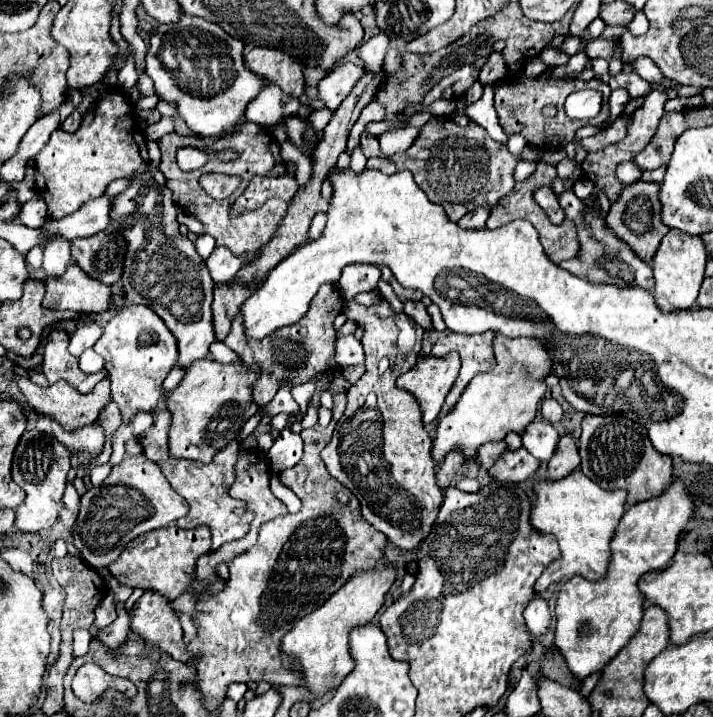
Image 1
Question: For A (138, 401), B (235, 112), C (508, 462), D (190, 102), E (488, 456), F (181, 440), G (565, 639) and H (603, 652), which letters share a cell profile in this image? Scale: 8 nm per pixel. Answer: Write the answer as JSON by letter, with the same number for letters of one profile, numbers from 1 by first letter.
{"A":1,"B":2,"C":3,"D":2,"E":4,"F":5,"G":6,"H":6}

